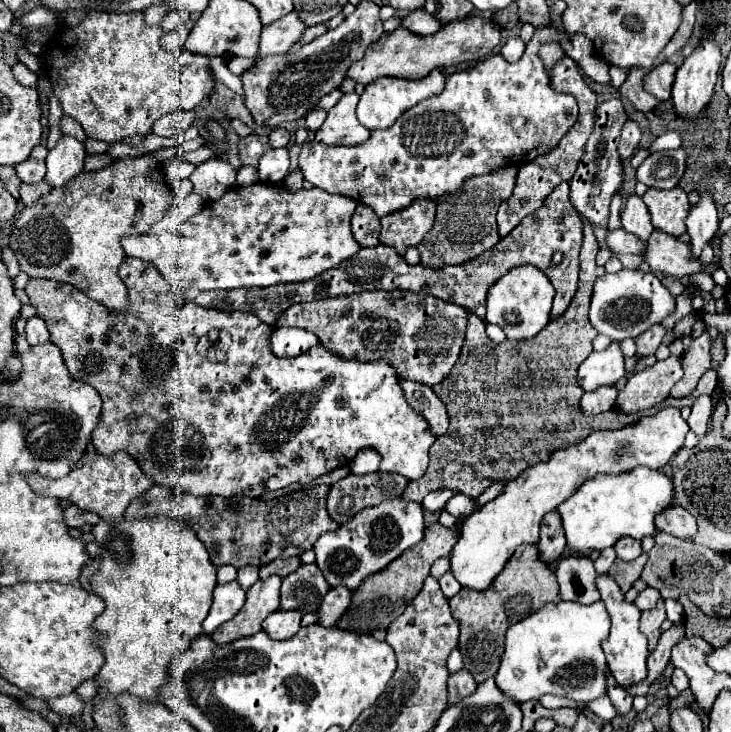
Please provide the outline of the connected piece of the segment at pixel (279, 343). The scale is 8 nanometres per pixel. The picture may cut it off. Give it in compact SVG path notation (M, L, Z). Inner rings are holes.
M282 327L272 331L272 353L276 357L296 357L308 347L316 347L318 339L310 331L296 327Z

